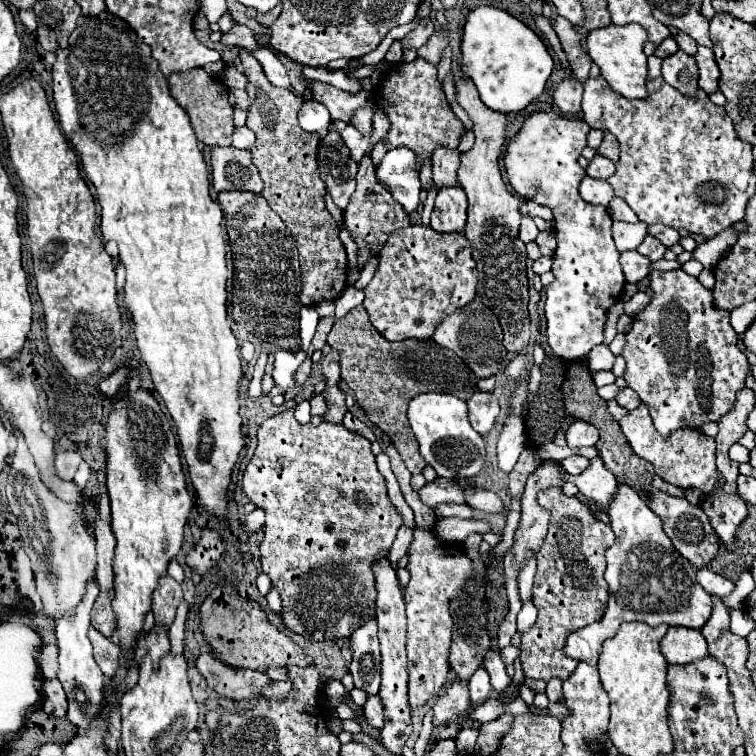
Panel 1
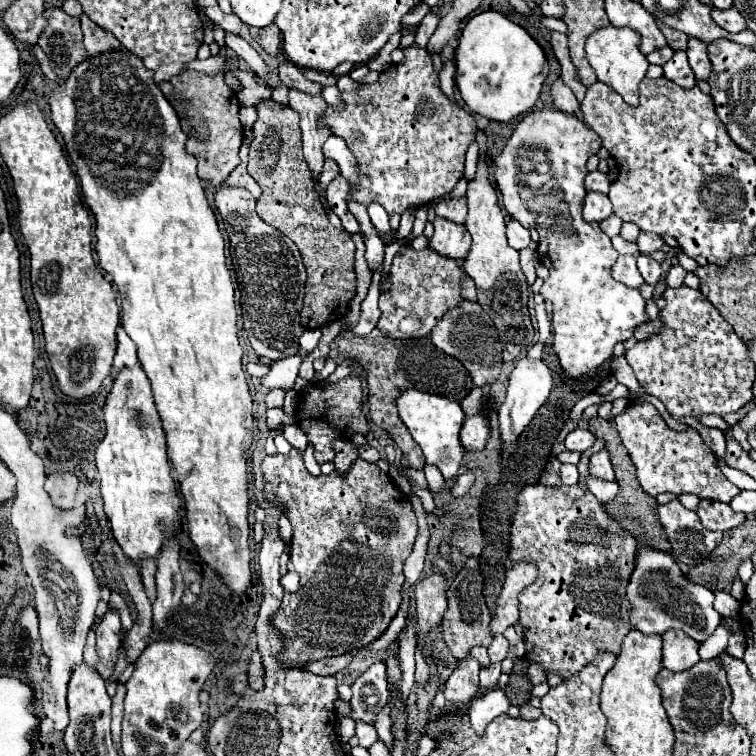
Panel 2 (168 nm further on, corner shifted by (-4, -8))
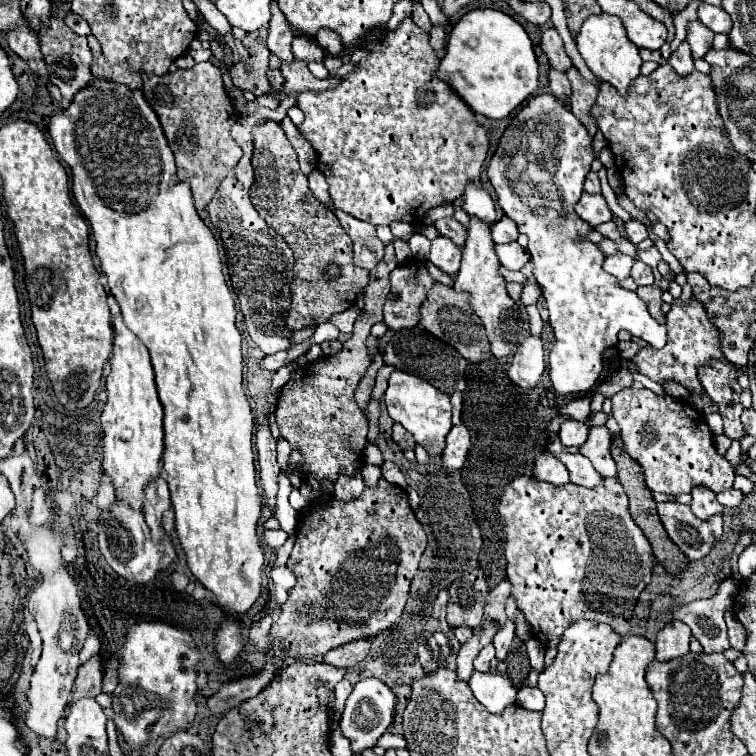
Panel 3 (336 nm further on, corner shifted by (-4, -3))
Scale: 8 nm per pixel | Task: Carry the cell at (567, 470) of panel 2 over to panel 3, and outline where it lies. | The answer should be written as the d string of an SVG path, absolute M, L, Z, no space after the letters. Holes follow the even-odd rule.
M544 453L544 455L540 455L540 459L536 459L536 463L534 463L534 477L540 479L540 481L554 483L554 485L570 483L568 469L564 467L564 463L556 461L556 457L550 455L550 453Z

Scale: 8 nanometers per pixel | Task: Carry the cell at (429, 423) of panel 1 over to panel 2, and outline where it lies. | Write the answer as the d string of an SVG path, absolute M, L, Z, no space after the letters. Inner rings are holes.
M404 390L398 396L396 406L398 406L400 420L404 422L404 426L412 434L412 438L420 444L420 448L426 456L426 462L434 464L446 480L452 480L466 456L466 452L460 444L460 428L464 422L464 412L462 412L460 404L452 402L444 396L436 396L436 394L428 394L428 392L420 392L420 390Z

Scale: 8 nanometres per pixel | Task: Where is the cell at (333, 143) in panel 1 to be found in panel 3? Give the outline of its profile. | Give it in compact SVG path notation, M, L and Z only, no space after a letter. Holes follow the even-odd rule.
M334 205L330 209L338 217L338 221L342 223L344 231L354 241L354 263L358 267L364 267L364 269L372 271L384 257L384 243L376 237L374 225L366 223L366 221L360 221L356 217L336 209Z

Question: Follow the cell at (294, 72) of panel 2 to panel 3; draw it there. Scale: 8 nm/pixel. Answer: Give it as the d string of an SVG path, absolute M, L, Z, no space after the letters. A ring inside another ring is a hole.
M272 1L272 19L270 19L270 35L268 35L268 47L270 51L282 59L282 63L292 63L294 55L292 55L292 43L294 39L294 33L292 33L292 27L288 27L284 23L284 17L280 15L276 3Z

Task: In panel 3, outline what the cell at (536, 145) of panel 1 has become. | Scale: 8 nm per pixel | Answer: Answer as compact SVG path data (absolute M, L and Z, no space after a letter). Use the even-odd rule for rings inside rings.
M536 95L528 101L526 107L522 107L512 125L504 131L486 171L492 187L496 189L502 211L512 221L516 221L518 231L528 235L530 239L528 253L530 261L534 263L534 277L542 287L546 307L550 311L550 325L556 335L552 351L548 355L550 379L552 387L564 395L586 393L594 387L604 367L602 355L608 347L618 343L618 333L622 329L658 349L666 343L666 325L660 325L652 319L652 315L648 313L648 305L636 295L636 291L620 287L620 281L602 269L606 255L596 243L588 239L588 233L594 229L590 223L580 219L574 209L584 191L584 179L590 173L590 165L596 159L592 143L594 139L590 137L586 127L572 115L566 105L562 105L562 101L558 101L554 95Z

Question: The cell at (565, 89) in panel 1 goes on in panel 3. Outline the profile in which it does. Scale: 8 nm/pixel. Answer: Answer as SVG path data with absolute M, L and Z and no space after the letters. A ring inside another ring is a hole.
M550 69L550 89L552 89L552 95L556 97L556 99L568 99L570 97L570 83L568 83L568 79L566 79L566 75L564 73L558 73L558 71L554 71L554 69Z

